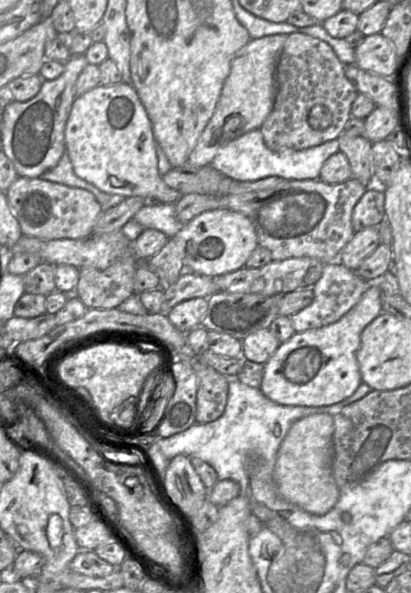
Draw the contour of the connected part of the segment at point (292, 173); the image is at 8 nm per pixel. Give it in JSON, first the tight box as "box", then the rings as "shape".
{"box":[210,129,340,182],"shape":[[[260,129],[232,140],[220,149],[210,166],[236,181],[253,182],[267,177],[285,180],[317,180],[327,159],[340,151],[338,138],[303,150],[274,151],[267,147]]]}

